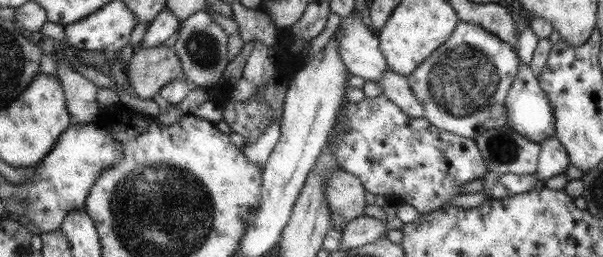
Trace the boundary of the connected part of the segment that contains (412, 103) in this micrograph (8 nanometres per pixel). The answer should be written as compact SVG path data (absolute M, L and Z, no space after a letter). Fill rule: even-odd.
M385 70L379 82L382 94L394 102L409 118L423 118L423 107L413 97L406 76L400 76L391 70Z

